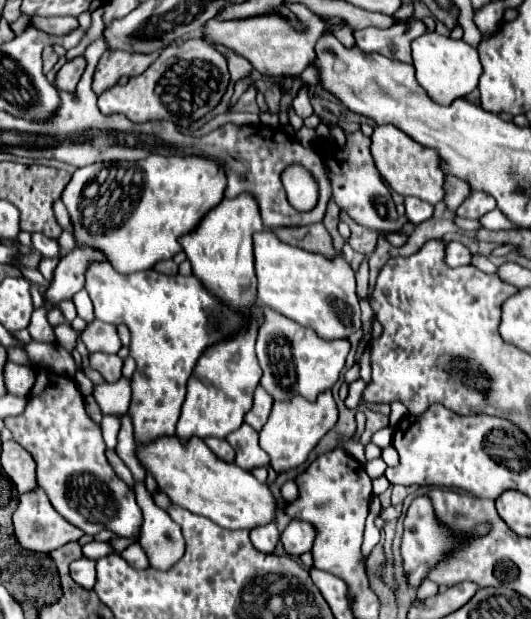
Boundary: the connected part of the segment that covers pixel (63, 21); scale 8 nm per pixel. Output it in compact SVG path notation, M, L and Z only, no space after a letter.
M34 16L31 26L40 28L40 30L44 30L44 32L48 32L48 34L62 36L62 34L68 34L68 32L72 32L72 30L78 28L78 18L72 18L72 16L70 16L70 18L68 18L68 16L64 16L64 18Z

